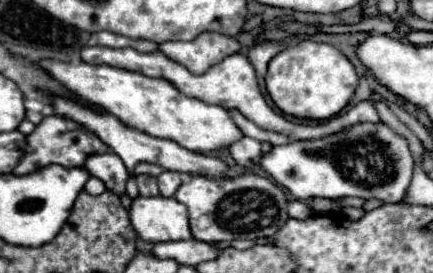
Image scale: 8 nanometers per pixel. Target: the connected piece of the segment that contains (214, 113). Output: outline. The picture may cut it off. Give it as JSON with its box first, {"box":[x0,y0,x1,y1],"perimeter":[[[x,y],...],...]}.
{"box":[41,61,243,153],"perimeter":[[[43,61],[41,65],[71,93],[103,107],[107,113],[121,119],[121,123],[127,127],[139,129],[151,137],[171,139],[189,151],[209,153],[217,149],[229,149],[233,143],[243,139],[243,131],[233,123],[225,107],[187,97],[163,77],[147,77],[139,71],[115,69],[109,65],[75,65],[61,61]]]}

